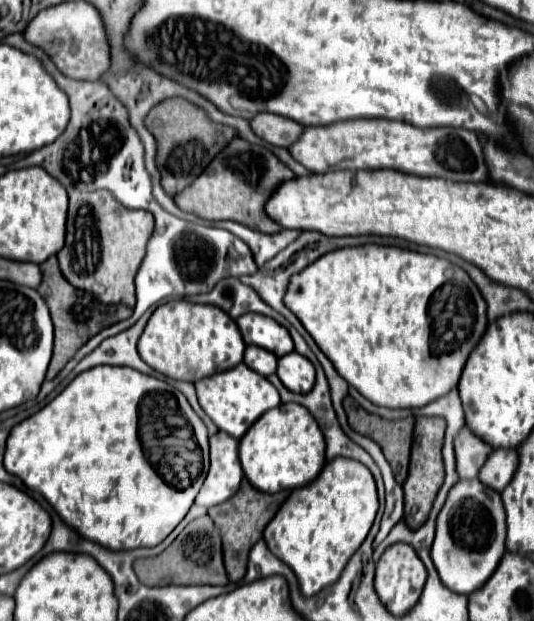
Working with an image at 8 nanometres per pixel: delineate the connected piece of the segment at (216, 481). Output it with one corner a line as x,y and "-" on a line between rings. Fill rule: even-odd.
225,431
209,437
211,445
211,467
207,479
195,499
197,505
215,507
233,497
243,479
243,469
239,463
239,441

